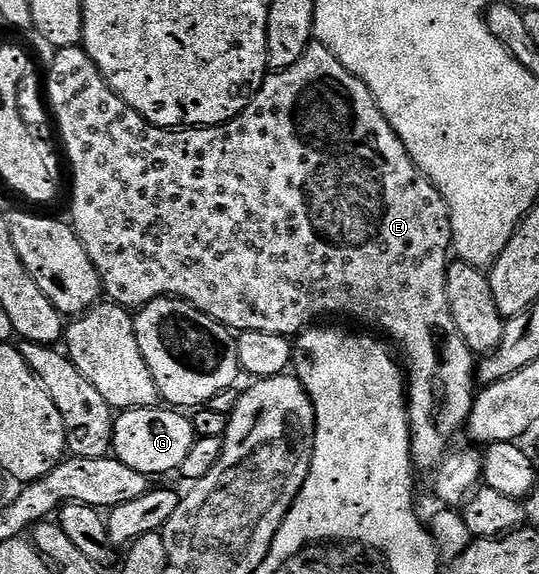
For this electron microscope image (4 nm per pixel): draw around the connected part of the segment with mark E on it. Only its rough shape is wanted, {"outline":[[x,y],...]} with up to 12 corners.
{"outline":[[312,44],[219,126],[82,45],[47,98],[116,306],[340,314],[405,362],[411,461],[480,485],[449,208]]}

